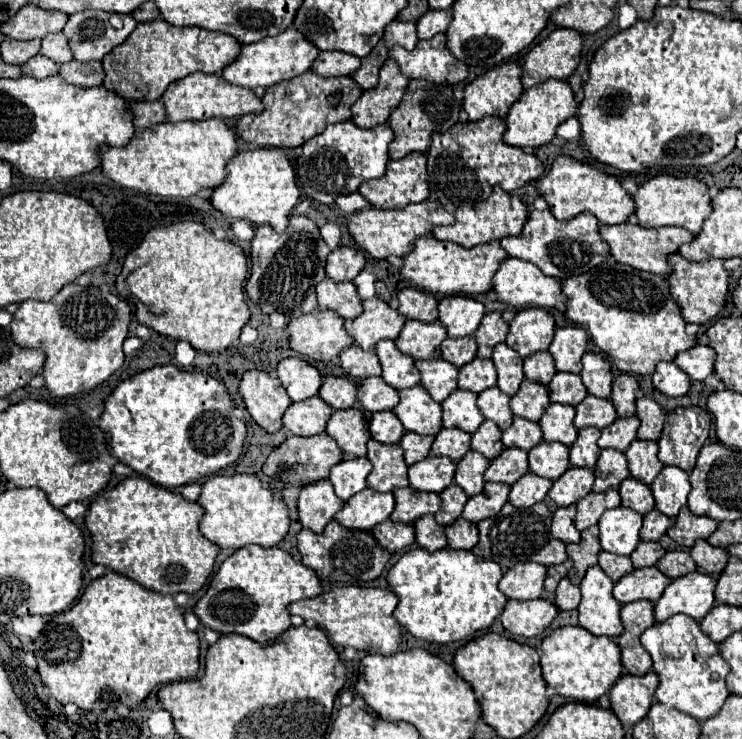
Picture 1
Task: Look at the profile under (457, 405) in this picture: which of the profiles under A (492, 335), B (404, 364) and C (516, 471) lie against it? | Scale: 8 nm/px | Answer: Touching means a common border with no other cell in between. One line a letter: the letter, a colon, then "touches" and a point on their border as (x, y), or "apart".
A: apart
B: apart
C: apart

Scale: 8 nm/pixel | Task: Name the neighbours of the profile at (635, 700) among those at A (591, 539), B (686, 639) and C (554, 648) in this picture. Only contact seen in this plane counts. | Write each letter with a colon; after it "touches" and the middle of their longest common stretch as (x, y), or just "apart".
A: apart
B: touches (657, 682)
C: touches (614, 683)

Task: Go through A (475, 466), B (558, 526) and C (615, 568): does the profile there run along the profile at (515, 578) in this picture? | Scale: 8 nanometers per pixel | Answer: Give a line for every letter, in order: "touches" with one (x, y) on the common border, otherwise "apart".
A: apart
B: apart
C: apart

